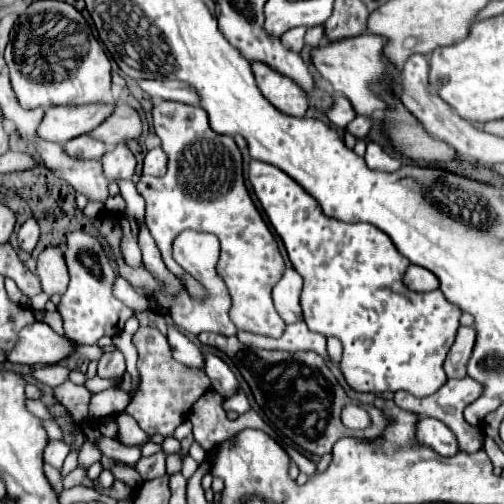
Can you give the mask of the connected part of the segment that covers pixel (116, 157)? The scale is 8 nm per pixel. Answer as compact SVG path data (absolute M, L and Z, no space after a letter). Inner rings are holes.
M117 144L113 150L109 150L103 158L103 172L109 180L117 178L131 178L135 172L135 156L127 148L127 144Z

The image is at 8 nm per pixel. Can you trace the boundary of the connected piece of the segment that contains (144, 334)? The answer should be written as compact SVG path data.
M139 328L133 336L133 344L139 352L137 358L137 370L139 370L139 386L135 392L135 398L125 408L127 414L131 414L141 430L145 430L149 436L153 434L165 434L171 436L175 432L175 424L179 424L183 418L189 416L191 404L195 404L197 398L205 394L205 390L211 386L209 378L201 370L183 368L177 360L171 356L171 348L167 338L157 328Z

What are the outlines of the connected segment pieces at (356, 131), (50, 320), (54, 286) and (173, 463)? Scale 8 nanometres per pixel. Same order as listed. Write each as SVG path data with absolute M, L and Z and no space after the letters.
M355 116L349 124L347 124L347 128L345 128L347 132L351 132L355 138L365 138L367 136L367 132L371 130L371 118L365 118L365 116Z
M35 310L35 316L37 316L37 320L47 322L57 334L63 334L63 320L61 320L59 312L45 312L45 314L39 314L39 312Z
M45 248L37 258L37 276L47 296L63 294L69 284L69 272L61 248Z
M179 450L177 454L169 454L167 456L167 474L175 474L175 472L181 470L183 456L187 456L187 450Z

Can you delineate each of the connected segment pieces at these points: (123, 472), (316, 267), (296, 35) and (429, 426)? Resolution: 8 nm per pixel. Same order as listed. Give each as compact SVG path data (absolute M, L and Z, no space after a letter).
M115 465L110 470L113 472L116 480L124 482L131 488L131 493L128 497L128 500L133 501L135 491L142 484L142 479L138 472L133 467L128 465Z
M251 160L249 182L271 226L281 236L293 268L303 276L305 284L301 306L305 324L309 326L309 330L323 336L337 336L343 344L343 360L339 368L347 384L355 392L373 394L405 390L421 398L437 392L447 382L443 362L451 344L455 342L455 334L459 328L461 310L457 308L457 304L449 304L449 300L439 289L427 293L411 292L403 284L403 274L409 266L409 260L397 252L395 244L385 232L365 222L347 224L337 218L325 216L319 202L279 168L259 160Z
M291 28L291 32L287 32L287 34L281 36L283 38L283 46L289 48L289 50L293 50L293 52L301 52L301 48L305 46L305 42L303 42L305 30L307 28Z
M419 418L417 426L415 426L415 440L421 446L431 448L433 452L441 454L441 456L453 456L457 454L457 442L453 432L435 418Z

